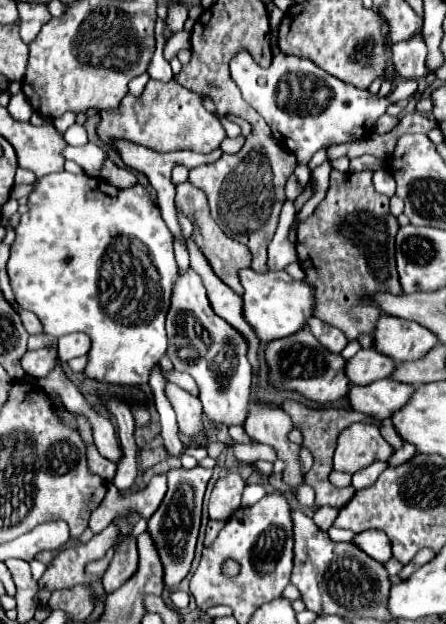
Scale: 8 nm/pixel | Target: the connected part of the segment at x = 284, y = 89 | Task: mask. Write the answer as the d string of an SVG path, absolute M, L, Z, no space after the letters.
M245 49L233 55L229 67L231 79L237 83L243 99L269 123L275 139L297 157L295 175L301 183L309 181L311 169L307 165L321 147L327 143L347 143L365 137L367 131L373 131L387 105L408 99L418 90L416 80L403 80L390 96L383 99L379 95L371 95L367 89L357 89L335 79L309 59L285 55L281 49L275 49L273 63L267 69L257 65Z

